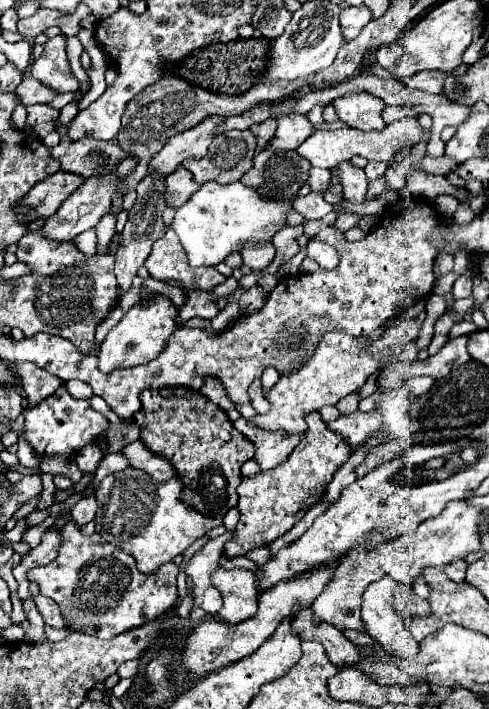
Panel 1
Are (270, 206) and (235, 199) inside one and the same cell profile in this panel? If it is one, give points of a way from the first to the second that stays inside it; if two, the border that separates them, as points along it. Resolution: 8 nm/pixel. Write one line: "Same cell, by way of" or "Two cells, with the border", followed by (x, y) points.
Same cell, by way of (253, 206)

